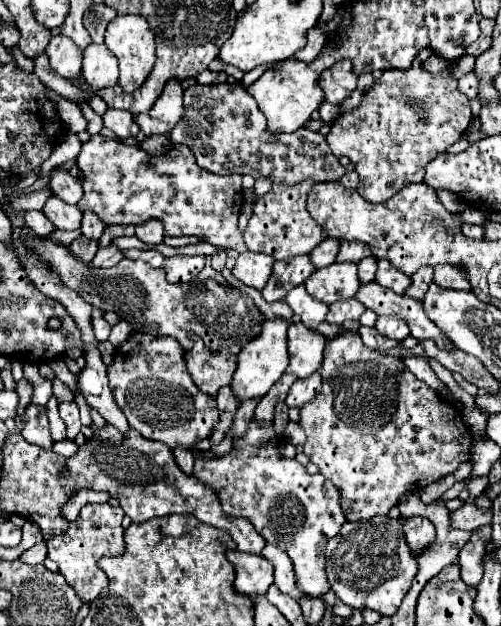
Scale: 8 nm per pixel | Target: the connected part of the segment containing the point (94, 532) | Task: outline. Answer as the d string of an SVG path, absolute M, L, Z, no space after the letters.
M88 503L80 509L80 515L76 521L70 523L68 531L50 539L48 545L48 557L58 563L58 571L66 577L68 585L78 593L82 603L90 603L98 597L98 593L106 587L106 575L96 565L100 557L118 557L118 553L124 553L124 529L122 529L122 507L120 505L96 505Z

